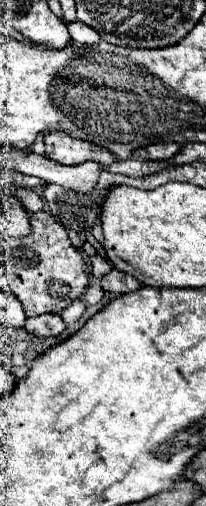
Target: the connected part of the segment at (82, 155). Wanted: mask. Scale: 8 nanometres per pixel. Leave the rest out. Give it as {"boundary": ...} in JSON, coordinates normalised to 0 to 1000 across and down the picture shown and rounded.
{"boundary":[[[320,261],[223,265],[214,285],[223,285],[223,308],[291,320],[291,324],[320,324],[320,328],[398,324],[417,316],[456,316],[456,320],[485,320],[505,328],[563,320],[563,308],[534,296],[515,296],[476,285],[417,281],[417,277],[350,273]]]}

